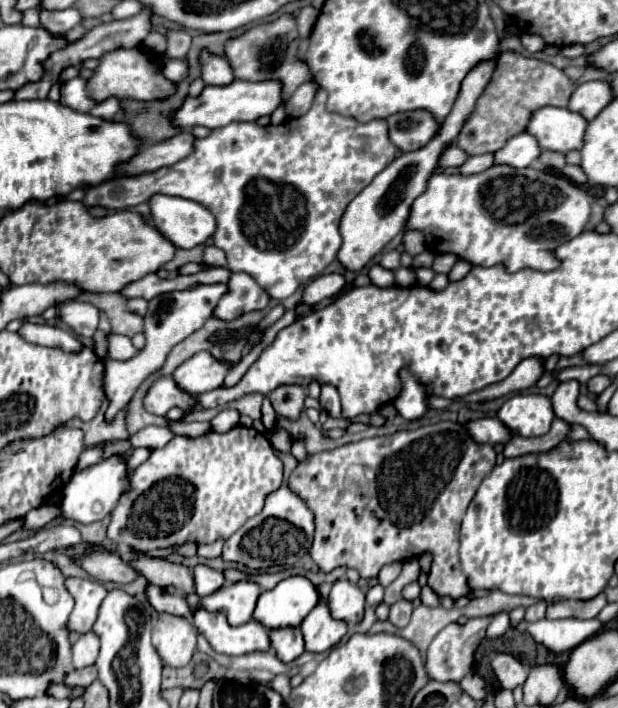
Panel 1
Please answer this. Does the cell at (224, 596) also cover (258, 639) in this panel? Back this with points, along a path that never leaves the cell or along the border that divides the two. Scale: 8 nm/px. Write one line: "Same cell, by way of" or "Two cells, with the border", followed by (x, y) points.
Two cells, with the border (200, 605), (208, 610), (208, 612), (223, 612), (230, 626), (241, 626), (248, 623), (248, 620), (253, 619)

